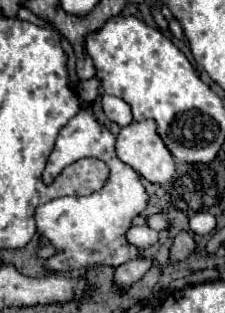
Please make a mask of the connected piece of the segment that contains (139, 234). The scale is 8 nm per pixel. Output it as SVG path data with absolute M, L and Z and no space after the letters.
M132 226L126 232L126 240L128 240L128 244L136 246L138 250L148 250L158 242L158 232L154 232L148 226Z

